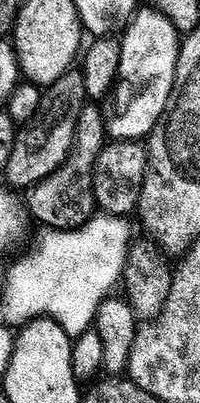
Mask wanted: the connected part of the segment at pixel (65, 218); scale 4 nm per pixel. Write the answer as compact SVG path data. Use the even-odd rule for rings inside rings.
M88 103L80 112L76 126L75 144L67 160L55 173L34 186L26 193L25 208L30 219L50 231L75 231L85 227L96 215L97 205L94 196L94 170L99 155L109 143L107 119L104 109L98 103Z

